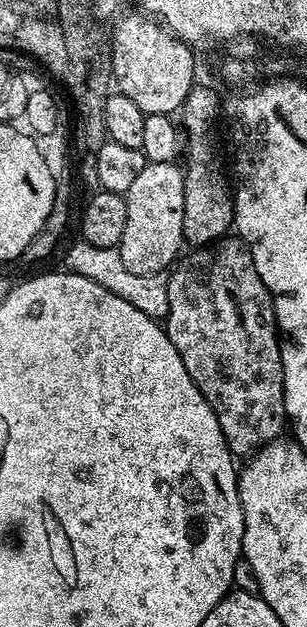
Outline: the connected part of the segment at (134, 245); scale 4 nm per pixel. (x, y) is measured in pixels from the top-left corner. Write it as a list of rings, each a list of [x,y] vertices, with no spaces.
[[[147,162],[144,172],[136,176],[132,188],[128,188],[124,195],[128,208],[128,224],[124,224],[124,236],[117,249],[120,258],[132,272],[159,275],[173,267],[176,259],[183,253],[185,179],[181,165],[172,162]]]

